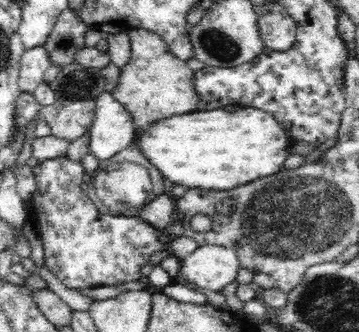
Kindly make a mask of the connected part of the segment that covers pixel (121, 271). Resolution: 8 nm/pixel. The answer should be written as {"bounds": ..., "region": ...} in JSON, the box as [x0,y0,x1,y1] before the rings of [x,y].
{"bounds":[29,156,170,289],"region":[[[65,156],[39,162],[34,168],[37,190],[29,203],[29,220],[39,224],[43,243],[44,260],[64,286],[76,289],[96,288],[96,286],[118,286],[131,280],[138,280],[142,266],[148,258],[162,250],[170,251],[170,240],[164,230],[158,230],[140,216],[102,214],[89,195],[82,191],[84,167],[82,163],[68,160]]]}

